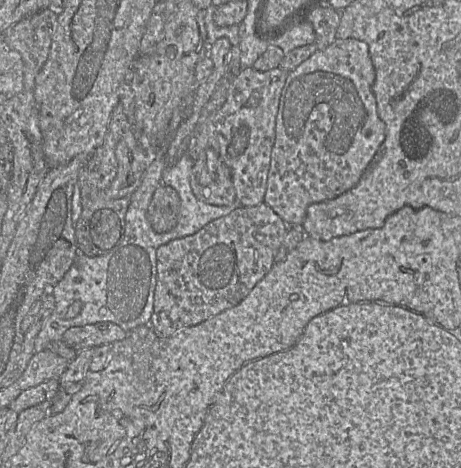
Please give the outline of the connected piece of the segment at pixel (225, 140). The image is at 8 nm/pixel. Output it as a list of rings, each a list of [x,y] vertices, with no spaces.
[[[253,67],[242,69],[232,81],[223,106],[203,123],[197,123],[189,138],[186,154],[194,162],[201,152],[208,148],[215,150],[219,154],[222,161],[230,169],[236,192],[236,201],[239,201],[243,207],[251,207],[264,203],[271,163],[271,152],[275,142],[276,118],[288,73],[280,68],[269,71],[258,71]]]

